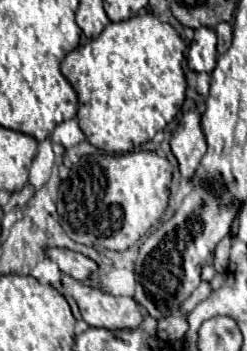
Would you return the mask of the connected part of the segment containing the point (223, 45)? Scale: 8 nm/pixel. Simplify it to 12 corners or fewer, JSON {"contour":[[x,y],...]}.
{"contour":[[219,23],[217,33],[217,51],[227,51],[231,45],[231,25]]}

